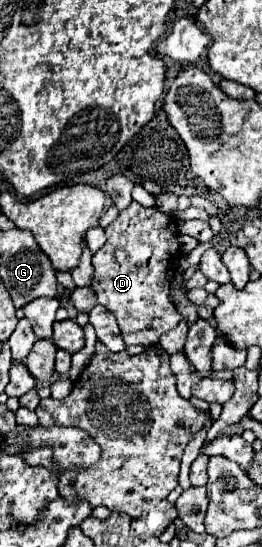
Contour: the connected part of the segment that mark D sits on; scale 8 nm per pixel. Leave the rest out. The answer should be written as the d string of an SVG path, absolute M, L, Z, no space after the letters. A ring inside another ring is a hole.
M135 201L119 211L117 219L105 229L107 241L93 255L95 275L91 287L99 305L117 317L125 345L157 345L159 337L175 329L181 321L169 299L169 287L181 258L178 234L175 217Z

